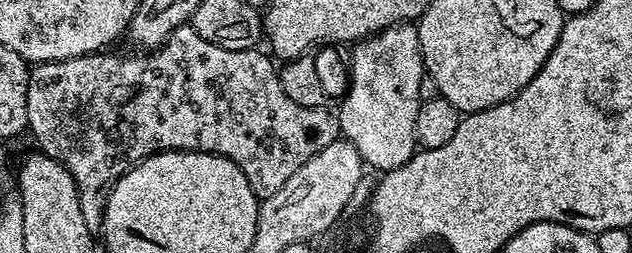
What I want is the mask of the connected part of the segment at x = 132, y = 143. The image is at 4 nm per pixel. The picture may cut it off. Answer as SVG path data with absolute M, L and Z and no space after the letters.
M187 24L176 28L176 32L172 32L172 36L168 36L168 40L163 46L151 49L147 53L150 54L147 58L137 58L134 54L99 52L76 56L68 60L39 62L30 66L28 120L26 121L28 134L38 141L37 149L41 153L52 156L52 160L56 160L60 164L64 164L64 168L68 168L68 172L76 184L76 192L80 196L80 212L84 212L84 224L88 224L91 234L98 236L102 233L102 217L106 211L108 196L114 185L126 175L131 166L141 162L143 158L151 158L154 154L161 154L163 150L202 150L206 154L219 154L232 160L232 164L236 164L236 168L240 168L240 172L244 172L254 195L261 200L280 192L280 188L284 188L284 183L295 174L296 168L300 168L300 164L304 164L309 158L316 156L316 152L320 152L320 148L328 148L328 144L337 140L340 136L337 117L331 111L329 114L329 109L296 104L296 100L290 99L284 93L280 70L275 59L269 53L266 53L267 55L261 54L260 51L261 49L258 48L229 50L228 48L220 48L216 44L208 44L208 40L204 40L195 32L193 25Z

